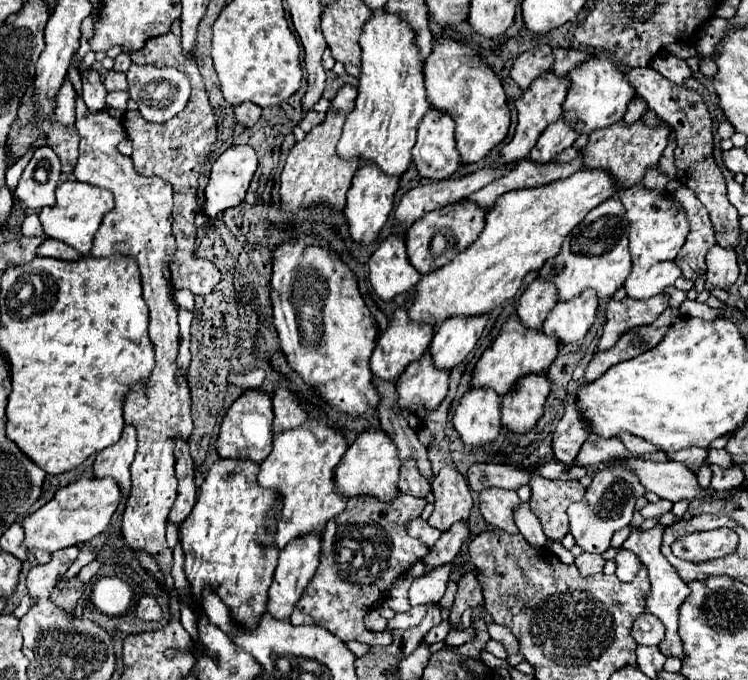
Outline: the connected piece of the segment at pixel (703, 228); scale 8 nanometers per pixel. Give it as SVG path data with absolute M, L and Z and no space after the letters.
M682 187L676 193L672 193L672 197L676 199L676 203L680 207L686 209L686 215L690 221L690 233L674 261L682 269L682 275L686 279L696 281L700 271L704 269L704 257L706 257L708 249L716 243L714 227L712 227L706 207L696 199L692 189Z

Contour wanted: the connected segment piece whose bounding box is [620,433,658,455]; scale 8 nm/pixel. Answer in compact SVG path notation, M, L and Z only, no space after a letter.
M620 433L620 439L622 439L624 447L626 447L630 453L634 453L634 455L656 453L656 451L658 451L658 447L656 447L656 445L652 445L652 443L648 443L648 441L644 441L644 439L640 439L640 437L632 437L630 433Z

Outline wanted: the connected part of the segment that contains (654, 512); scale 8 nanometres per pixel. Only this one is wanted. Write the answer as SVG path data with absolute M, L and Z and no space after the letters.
M661 499L657 503L647 503L646 506L640 509L640 513L642 513L644 519L654 519L654 517L662 517L664 513L671 511L672 506L672 502Z

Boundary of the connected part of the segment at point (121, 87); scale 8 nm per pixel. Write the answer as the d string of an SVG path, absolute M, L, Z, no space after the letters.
M108 71L106 79L104 79L104 87L106 87L106 91L126 91L126 89L128 89L126 73L120 73L120 71Z

